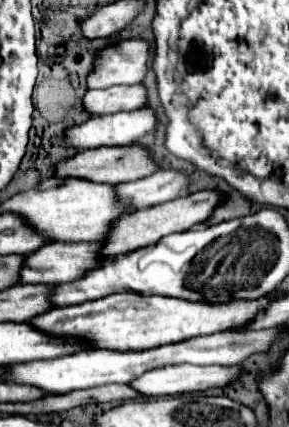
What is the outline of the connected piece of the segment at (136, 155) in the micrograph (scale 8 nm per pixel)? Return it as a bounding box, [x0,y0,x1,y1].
[54,145,154,183]

